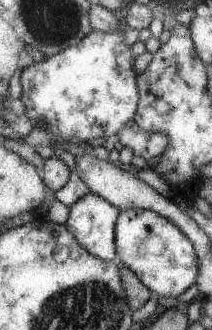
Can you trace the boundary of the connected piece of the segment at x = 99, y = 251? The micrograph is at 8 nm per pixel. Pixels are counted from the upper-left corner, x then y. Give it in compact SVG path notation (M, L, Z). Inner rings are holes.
M88 194L69 208L65 225L77 243L103 261L116 260L115 222L119 208L95 194Z

